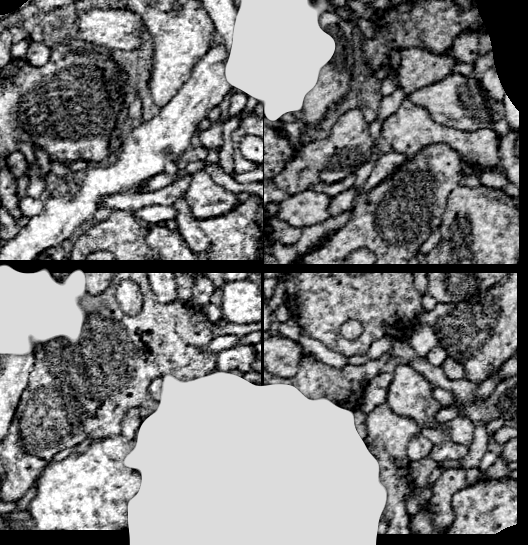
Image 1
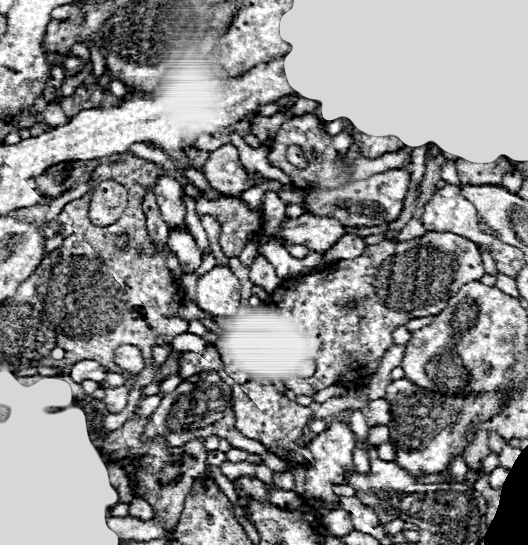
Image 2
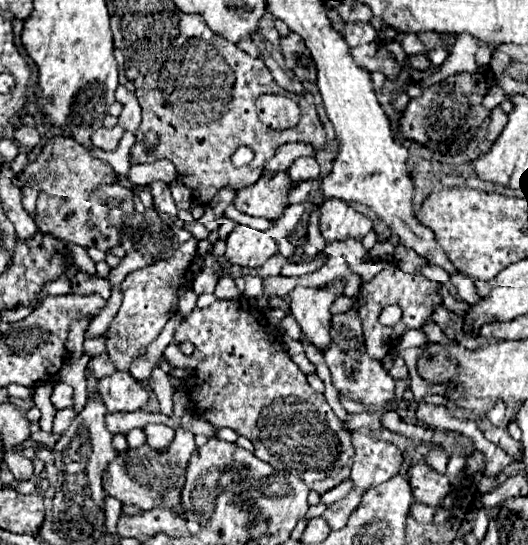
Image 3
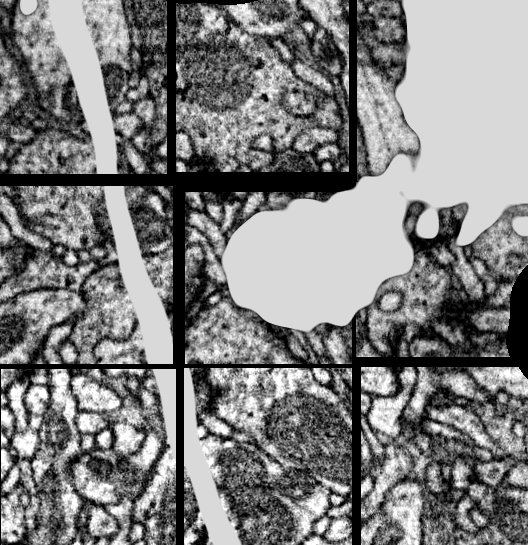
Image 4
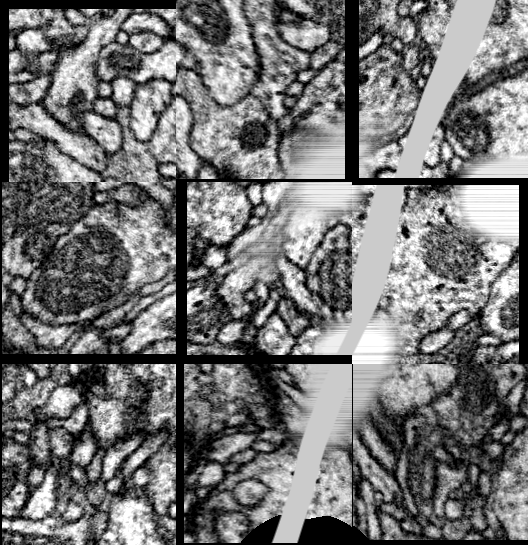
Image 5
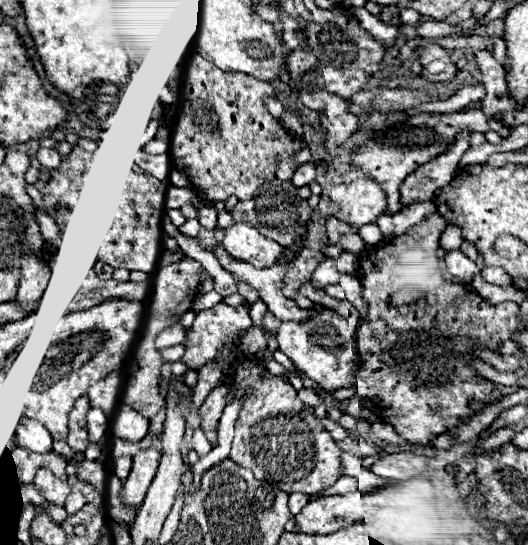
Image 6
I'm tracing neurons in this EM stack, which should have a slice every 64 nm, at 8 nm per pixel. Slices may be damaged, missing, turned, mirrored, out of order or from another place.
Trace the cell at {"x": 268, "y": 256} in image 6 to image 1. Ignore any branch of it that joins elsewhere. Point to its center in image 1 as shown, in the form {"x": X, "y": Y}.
{"x": 244, "y": 302}

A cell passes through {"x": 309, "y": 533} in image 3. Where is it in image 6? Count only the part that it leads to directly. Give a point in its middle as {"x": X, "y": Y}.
{"x": 324, "y": 515}

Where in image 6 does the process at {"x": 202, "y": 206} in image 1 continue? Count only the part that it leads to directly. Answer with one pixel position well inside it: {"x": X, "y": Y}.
{"x": 357, "y": 204}

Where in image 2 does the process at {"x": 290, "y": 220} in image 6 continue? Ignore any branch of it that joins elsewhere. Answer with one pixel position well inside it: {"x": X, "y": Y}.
{"x": 182, "y": 242}

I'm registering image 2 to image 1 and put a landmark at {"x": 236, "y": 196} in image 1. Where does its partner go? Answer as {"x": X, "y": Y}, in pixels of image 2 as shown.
{"x": 258, "y": 188}

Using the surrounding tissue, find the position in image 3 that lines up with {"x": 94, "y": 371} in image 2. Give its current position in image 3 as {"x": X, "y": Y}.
{"x": 129, "y": 112}

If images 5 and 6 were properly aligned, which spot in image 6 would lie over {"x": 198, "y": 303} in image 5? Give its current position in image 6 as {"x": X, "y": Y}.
{"x": 313, "y": 348}

